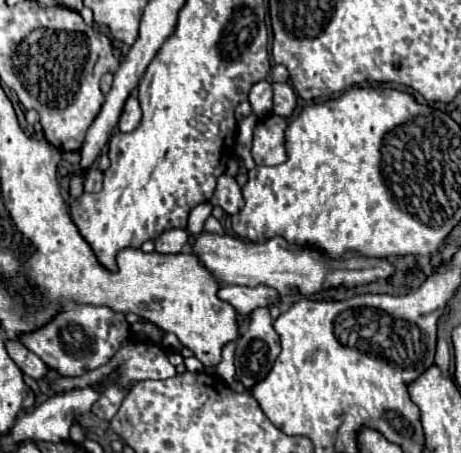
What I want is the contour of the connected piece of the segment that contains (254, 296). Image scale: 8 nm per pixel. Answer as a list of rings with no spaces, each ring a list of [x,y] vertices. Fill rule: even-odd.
[[[222,285],[220,297],[228,301],[240,315],[246,315],[258,307],[270,307],[280,299],[280,295],[270,287],[240,287],[240,285]]]

